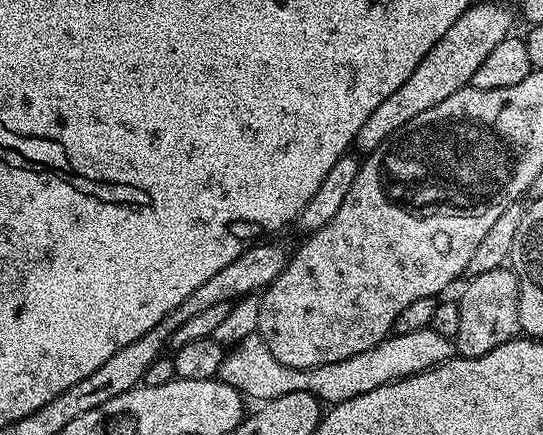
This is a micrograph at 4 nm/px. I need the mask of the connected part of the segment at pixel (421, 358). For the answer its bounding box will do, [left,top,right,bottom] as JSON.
[219,327,454,407]

